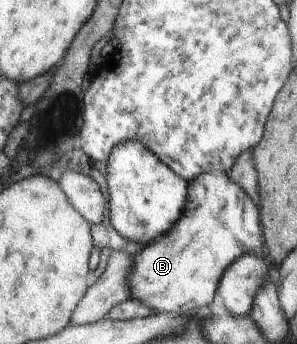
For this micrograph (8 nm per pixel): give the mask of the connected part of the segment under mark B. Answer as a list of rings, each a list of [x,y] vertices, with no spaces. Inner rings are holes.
[[[210,171],[198,174],[189,181],[187,201],[181,217],[164,233],[164,238],[146,243],[142,250],[132,255],[134,262],[126,276],[129,298],[148,306],[150,310],[156,310],[156,313],[179,315],[191,312],[212,302],[222,273],[232,262],[246,254],[262,256],[262,244],[265,242],[260,224],[260,208],[250,196],[234,180],[230,180],[227,173]]]

